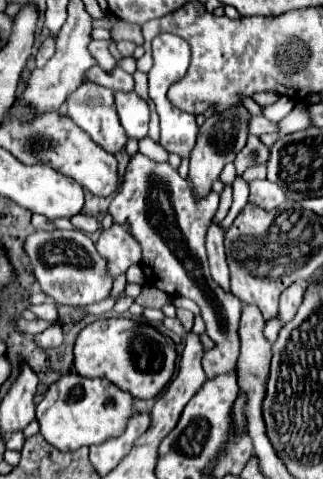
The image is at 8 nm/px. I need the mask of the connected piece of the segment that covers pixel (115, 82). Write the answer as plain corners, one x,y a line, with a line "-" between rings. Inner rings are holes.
90,67
90,71
86,71
86,81
104,85
112,91
126,91
128,93
134,89
132,75
128,75
120,67
114,67
112,71
102,71
100,67

